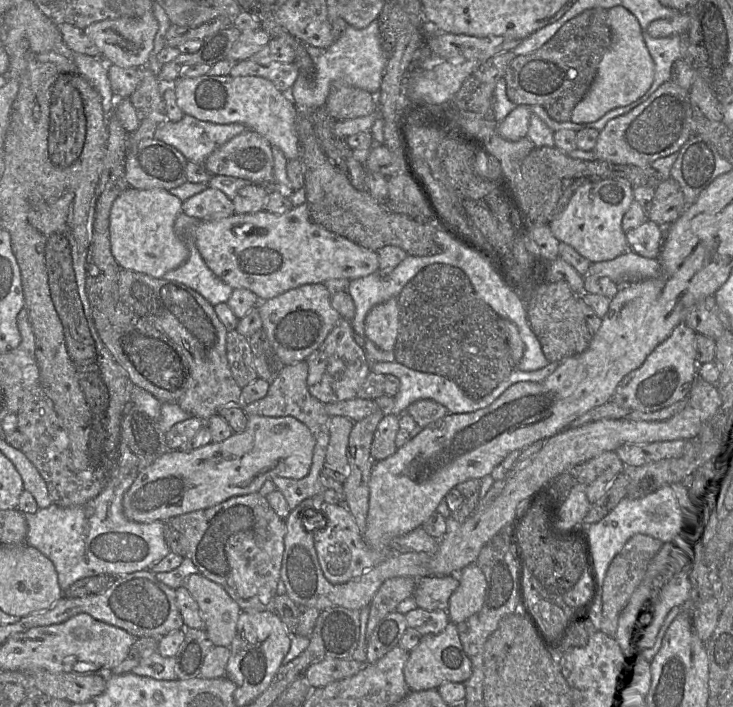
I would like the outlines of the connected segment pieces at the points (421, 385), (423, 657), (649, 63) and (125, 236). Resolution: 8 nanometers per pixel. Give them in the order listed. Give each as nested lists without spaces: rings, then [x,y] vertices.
[[[374,362],[371,366],[371,371],[376,373],[382,373],[384,375],[392,374],[400,379],[400,389],[399,392],[394,396],[395,404],[391,409],[391,413],[394,415],[401,415],[406,413],[407,408],[412,403],[422,400],[422,399],[431,399],[442,405],[444,405],[448,411],[452,414],[460,413],[470,413],[478,409],[485,408],[492,404],[505,390],[517,382],[523,381],[533,381],[541,382],[550,374],[552,374],[555,369],[559,366],[560,362],[550,362],[545,367],[535,370],[535,371],[521,371],[518,368],[510,373],[509,377],[501,382],[491,393],[485,397],[474,400],[467,396],[462,389],[453,381],[444,376],[433,374],[433,373],[424,373],[421,371],[413,370],[406,367],[403,364],[398,362]]]
[[[450,622],[444,630],[422,635],[419,644],[409,653],[404,677],[410,691],[437,689],[444,683],[464,683],[472,673],[471,661],[461,644],[456,624]]]
[[[615,6],[608,9],[607,19],[612,34],[611,46],[599,63],[588,92],[572,111],[570,121],[573,123],[595,122],[608,111],[629,105],[641,98],[654,80],[654,62],[645,44],[637,18],[625,7]]]
[[[128,187],[116,198],[110,212],[110,244],[113,257],[122,269],[163,278],[165,273],[187,260],[189,249],[174,230],[176,217],[182,212],[182,204],[178,197],[162,188],[139,190]]]

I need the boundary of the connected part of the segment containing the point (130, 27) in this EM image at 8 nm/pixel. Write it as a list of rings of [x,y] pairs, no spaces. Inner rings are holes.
[[[150,11],[139,18],[118,18],[96,22],[84,31],[98,47],[106,64],[122,68],[140,68],[147,65],[158,28],[157,19],[153,11]]]

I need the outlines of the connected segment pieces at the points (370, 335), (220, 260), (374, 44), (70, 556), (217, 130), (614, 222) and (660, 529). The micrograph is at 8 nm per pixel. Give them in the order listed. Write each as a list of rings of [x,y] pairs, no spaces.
[[[397,297],[374,306],[365,319],[365,335],[379,349],[393,351],[399,331],[399,301]]]
[[[306,202],[283,214],[274,214],[263,210],[252,214],[233,214],[227,218],[215,221],[199,221],[193,230],[193,241],[205,263],[217,277],[219,277],[233,289],[246,288],[251,290],[258,296],[260,301],[269,300],[285,293],[286,291],[305,284],[324,283],[329,279],[339,278],[345,278],[351,281],[357,278],[368,276],[372,273],[377,273],[379,271],[379,257],[377,252],[369,250],[316,224],[310,216],[309,208]]]
[[[378,19],[363,29],[357,29],[348,25],[345,33],[339,39],[326,49],[323,54],[312,59],[314,61],[314,73],[312,76],[306,76],[300,72],[299,77],[289,92],[291,100],[300,113],[311,113],[311,111],[317,108],[325,107],[334,81],[342,81],[350,86],[377,95],[387,65],[387,54],[382,47]]]
[[[116,466],[116,473],[103,490],[86,504],[65,508],[52,503],[47,508],[39,508],[36,513],[24,514],[28,527],[26,544],[36,548],[52,561],[63,592],[77,580],[85,577],[103,574],[128,575],[150,570],[152,565],[171,552],[164,538],[164,528],[167,525],[165,521],[137,523],[128,519],[123,512],[123,496],[136,475],[137,473],[121,474],[119,467]]]
[[[184,114],[177,122],[160,123],[154,138],[176,148],[187,161],[203,164],[214,150],[246,130],[240,123],[217,124]]]
[[[608,178],[588,182],[577,188],[565,209],[549,223],[549,227],[560,242],[571,245],[591,263],[612,260],[629,249],[622,218],[633,201],[633,186],[628,180]]]
[[[665,485],[653,493],[639,499],[624,497],[617,506],[599,522],[586,527],[585,536],[592,555],[593,565],[598,577],[598,592],[595,602],[589,612],[589,620],[596,630],[600,630],[602,619],[602,584],[610,562],[620,552],[625,543],[635,534],[643,534],[660,541],[664,546],[675,548],[687,562],[689,560],[690,546],[688,534],[683,526],[675,492],[670,485]]]

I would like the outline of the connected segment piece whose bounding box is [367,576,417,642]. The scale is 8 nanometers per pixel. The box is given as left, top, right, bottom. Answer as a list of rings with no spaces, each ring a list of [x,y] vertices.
[[[408,576],[387,579],[378,589],[370,603],[370,616],[367,628],[368,642],[373,630],[389,613],[396,611],[400,602],[412,597],[417,580]]]

